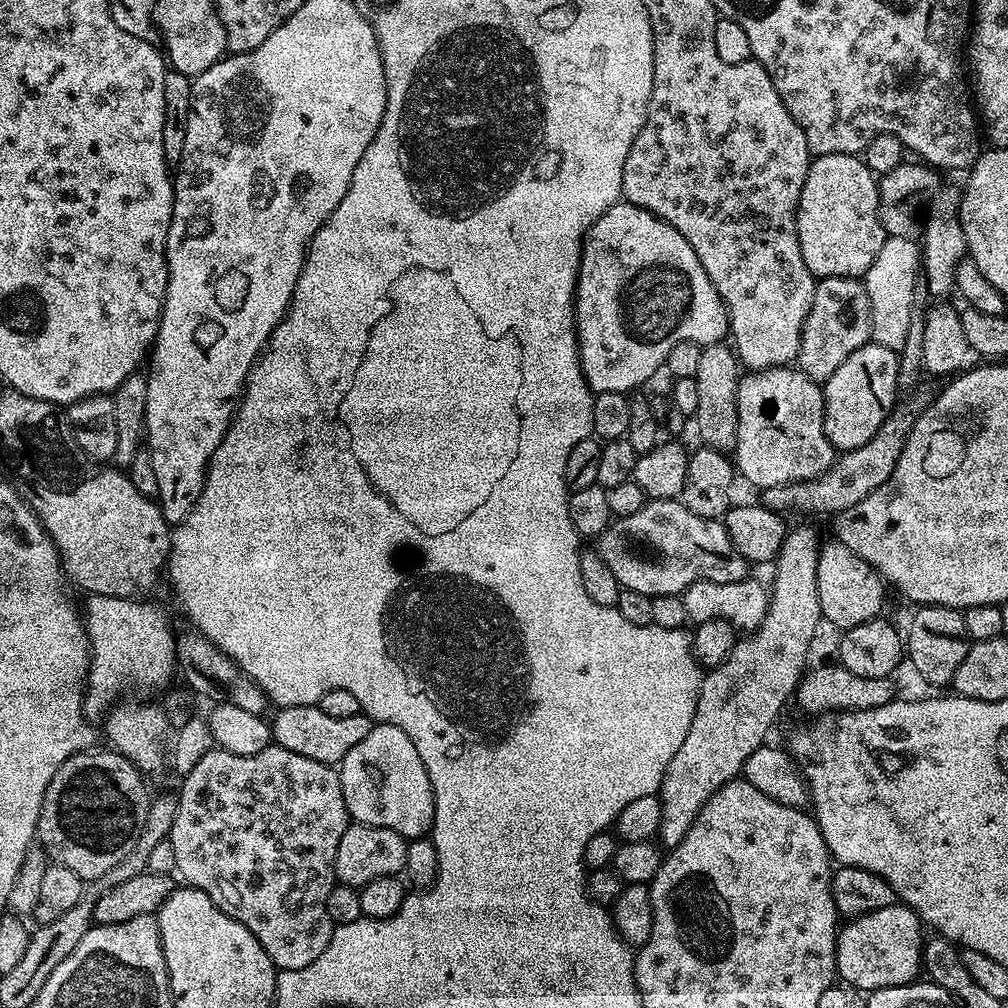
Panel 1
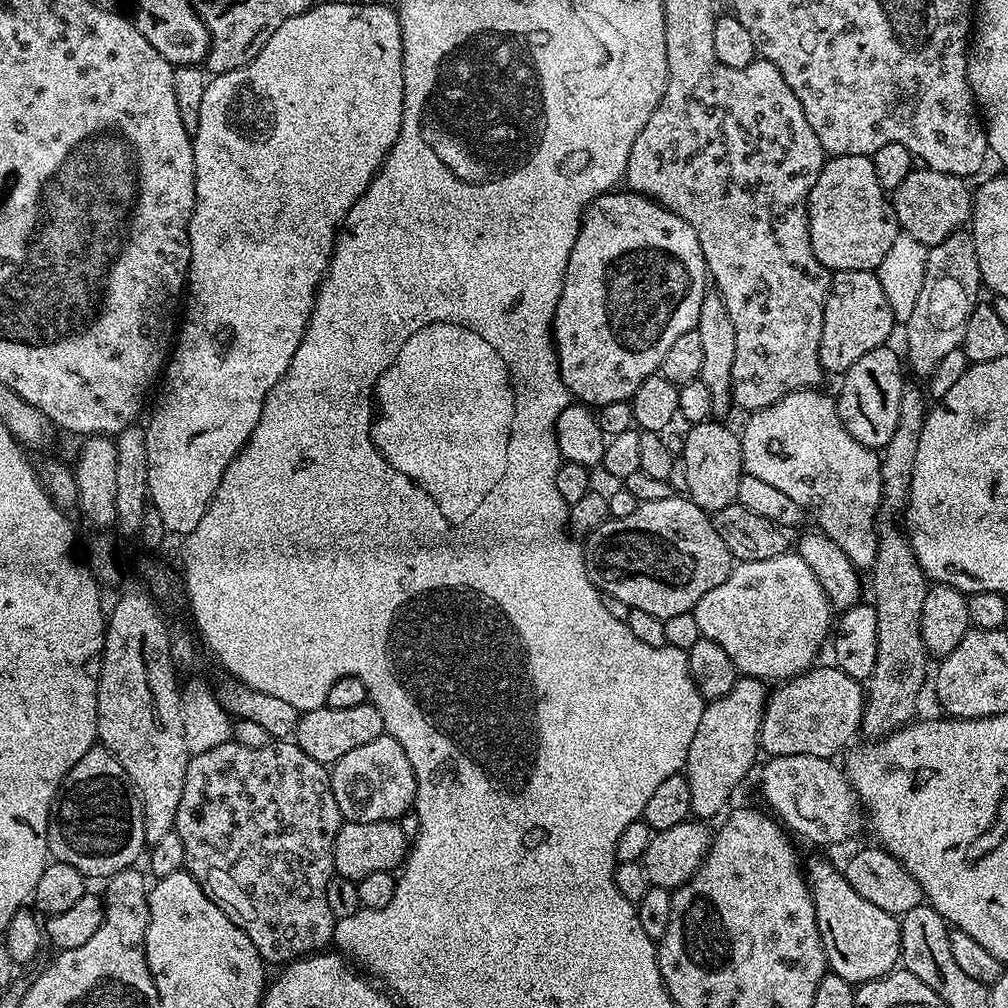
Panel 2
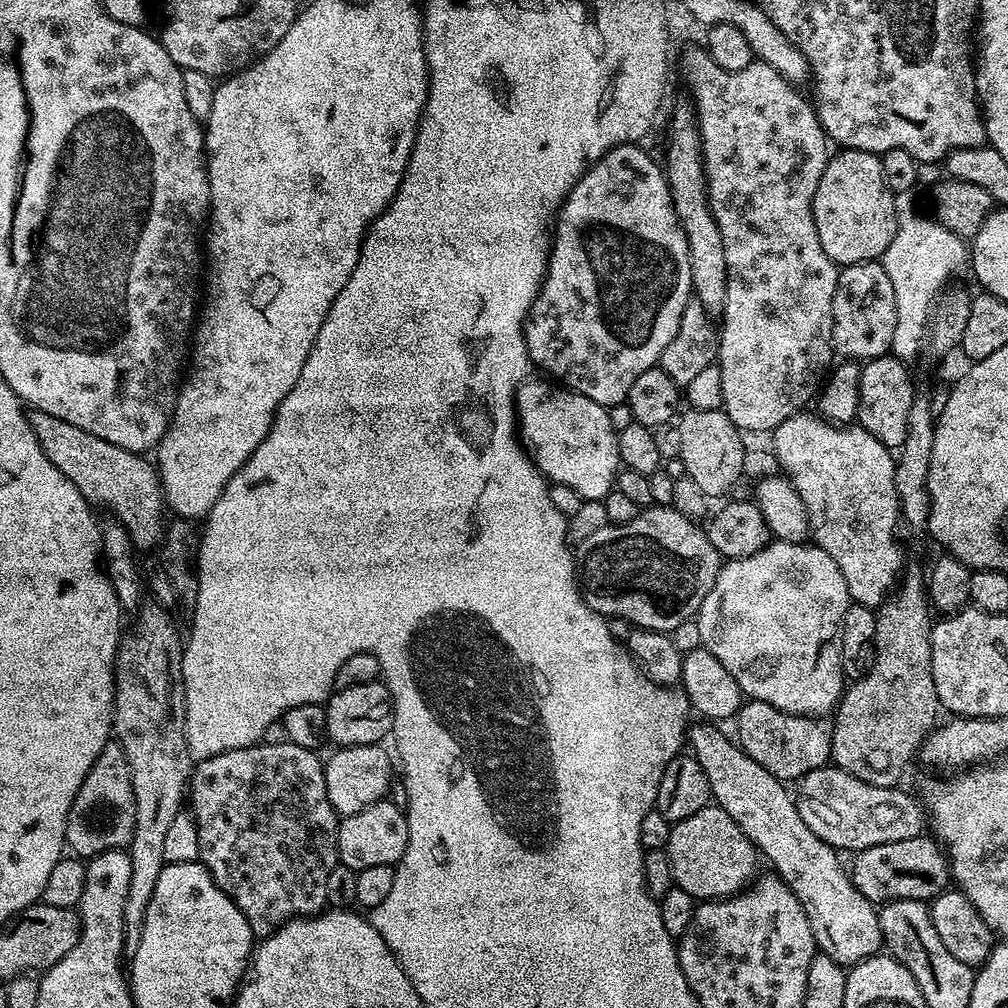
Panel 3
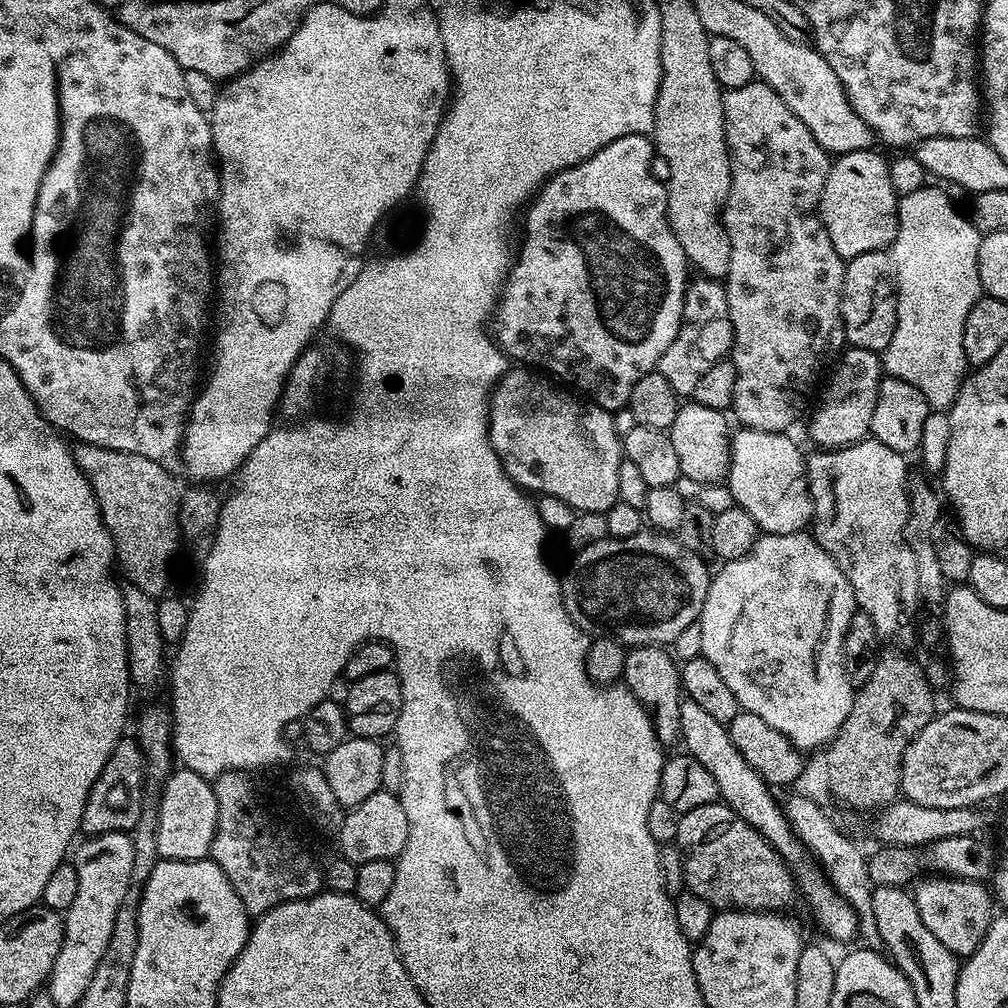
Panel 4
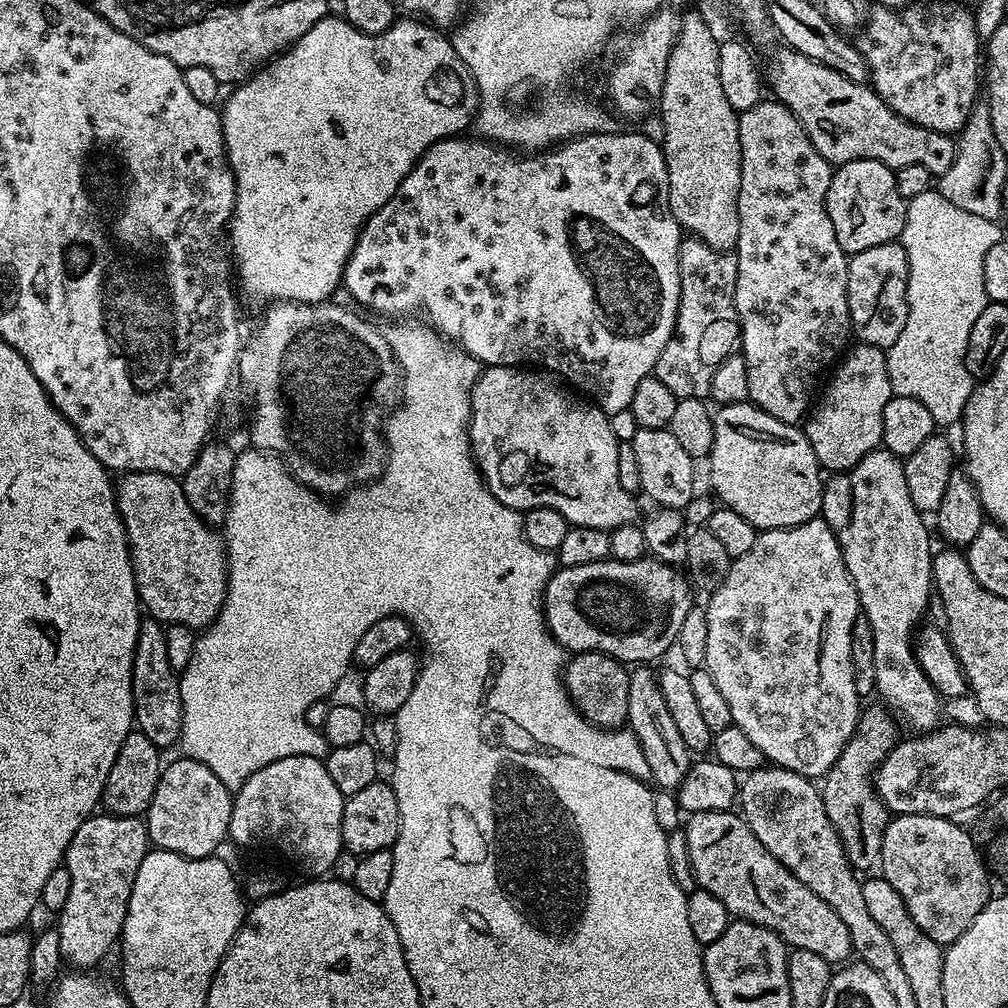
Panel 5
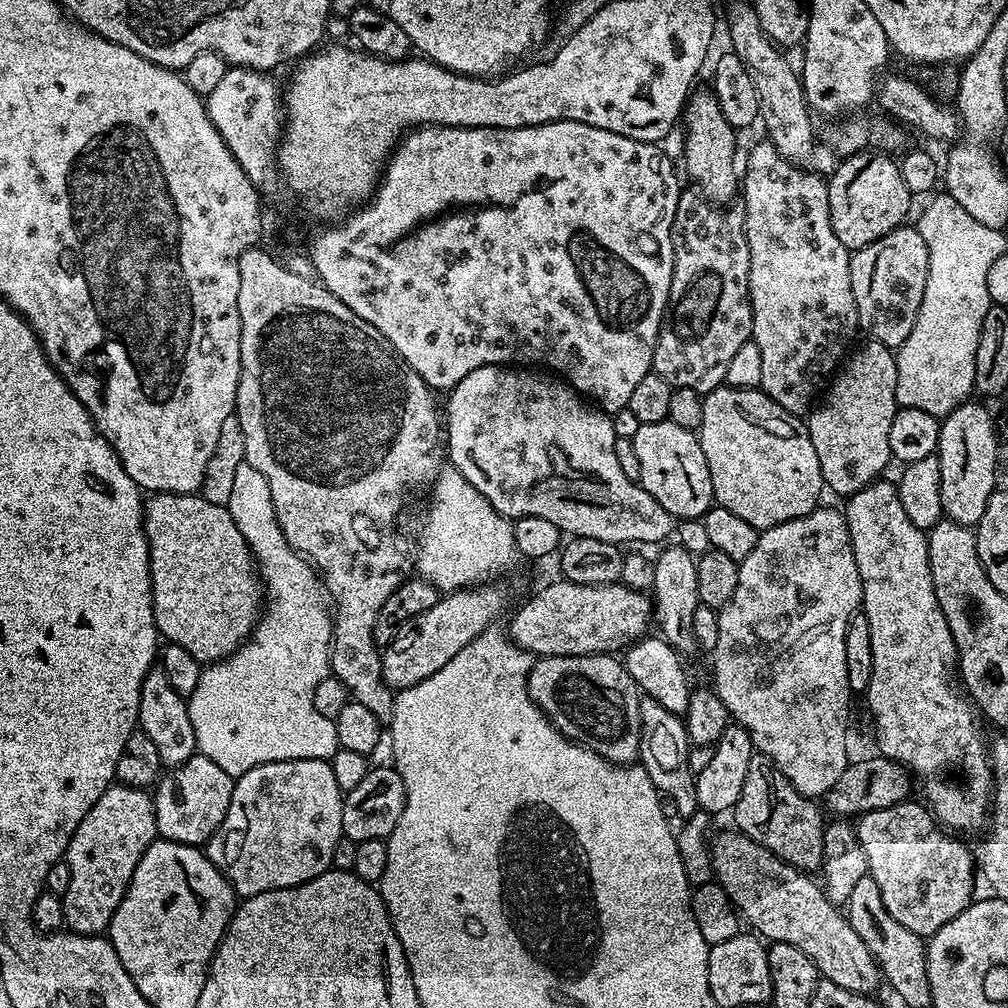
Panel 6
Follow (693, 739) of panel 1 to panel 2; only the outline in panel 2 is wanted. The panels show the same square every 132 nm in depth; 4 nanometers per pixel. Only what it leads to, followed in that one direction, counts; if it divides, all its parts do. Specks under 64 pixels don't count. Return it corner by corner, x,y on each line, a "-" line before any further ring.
740,676
726,695
705,703
702,722
698,722
694,742
690,742
686,765
693,817
708,822
711,816
719,817
729,807
732,791
747,778
756,760
756,752
761,751
760,727
769,695
765,681

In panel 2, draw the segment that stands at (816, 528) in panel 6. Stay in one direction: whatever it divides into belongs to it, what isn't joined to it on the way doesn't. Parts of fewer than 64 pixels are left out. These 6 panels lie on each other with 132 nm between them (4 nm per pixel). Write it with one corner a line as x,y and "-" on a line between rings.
792,550
783,552
778,558
766,558
766,562
745,560
737,563
722,586
714,586
714,590
698,598
692,613
701,637
718,642
718,646
726,650
730,662
736,664
740,676
752,676
765,682
790,680
813,667
817,663
816,655
823,644
825,647
834,624
834,609
822,586
818,586
814,570
810,570
810,566
806,566
806,562
802,562
802,558

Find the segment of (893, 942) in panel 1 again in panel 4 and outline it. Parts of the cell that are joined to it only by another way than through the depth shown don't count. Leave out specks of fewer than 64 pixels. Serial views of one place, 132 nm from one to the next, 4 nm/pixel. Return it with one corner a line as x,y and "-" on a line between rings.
684,698
680,702
680,740
684,744
683,751
702,762
702,766
710,770
714,782
718,782
719,799
733,808
746,823
754,826
754,830
758,830
758,834
762,834
762,838
770,842
770,846
784,859
785,864
794,866
794,879
799,895
816,915
817,926
832,940
857,939
856,912
841,896
836,895
834,886
815,859
804,860
804,843
792,829
781,801
772,797
773,789
760,777
758,770
754,770
754,766
750,766
750,762
746,762
742,754
738,754
738,746
734,746
727,727
717,722
711,714
706,714
706,710
698,706
698,702

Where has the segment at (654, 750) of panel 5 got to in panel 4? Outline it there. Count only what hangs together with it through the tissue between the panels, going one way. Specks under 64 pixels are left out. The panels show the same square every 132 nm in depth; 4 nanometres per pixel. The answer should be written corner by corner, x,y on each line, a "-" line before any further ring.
651,644
628,648
624,654
623,687
636,695
652,717
652,725
661,745
677,743
680,740
680,702
682,689
680,687
680,668
667,647

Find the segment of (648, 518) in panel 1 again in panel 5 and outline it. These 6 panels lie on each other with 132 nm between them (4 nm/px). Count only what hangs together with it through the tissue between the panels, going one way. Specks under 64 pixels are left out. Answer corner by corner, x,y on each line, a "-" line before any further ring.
609,558
586,562
586,566
557,567
544,587
542,607
548,631
569,653
601,652
625,665
640,666
652,662
648,660
658,659
668,647
671,649
675,645
678,630
682,630
686,614
694,606
691,591
693,589
679,567
655,558

